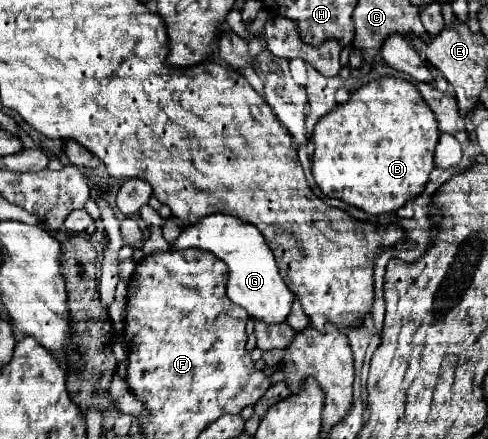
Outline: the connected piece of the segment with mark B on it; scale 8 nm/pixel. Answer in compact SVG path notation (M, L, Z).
M382 77L362 85L350 95L344 105L324 115L314 129L312 141L316 145L312 155L312 173L316 185L326 197L336 197L352 207L358 207L370 215L392 213L406 205L410 199L424 193L430 171L434 169L434 149L440 137L440 129L432 109L420 99L416 87L398 77Z

